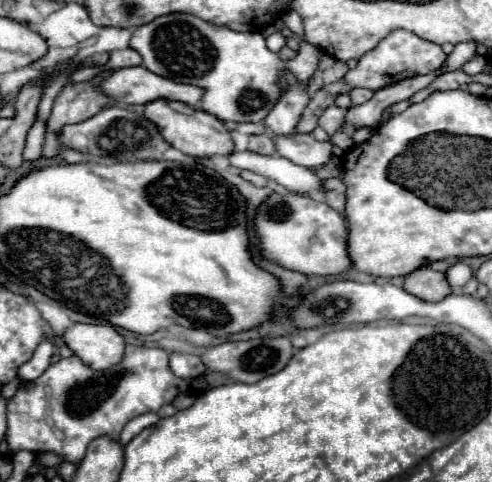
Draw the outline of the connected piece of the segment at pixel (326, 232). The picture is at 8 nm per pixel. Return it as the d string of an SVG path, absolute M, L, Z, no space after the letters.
M273 192L267 196L255 210L253 230L261 258L271 260L281 268L307 276L341 274L351 268L351 258L347 254L345 216L325 202L317 202L305 194Z

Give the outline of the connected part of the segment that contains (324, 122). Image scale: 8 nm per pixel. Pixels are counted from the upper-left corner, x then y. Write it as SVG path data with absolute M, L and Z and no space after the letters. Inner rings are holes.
M329 106L319 116L319 126L331 136L331 134L335 134L335 130L339 130L339 126L343 126L343 114L347 114L347 110L341 110L337 106Z

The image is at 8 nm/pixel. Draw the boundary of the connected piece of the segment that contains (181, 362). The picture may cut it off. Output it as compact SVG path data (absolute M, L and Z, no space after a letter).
M171 352L169 366L173 374L177 374L179 378L197 378L207 372L207 366L203 366L197 354L185 354L185 352Z

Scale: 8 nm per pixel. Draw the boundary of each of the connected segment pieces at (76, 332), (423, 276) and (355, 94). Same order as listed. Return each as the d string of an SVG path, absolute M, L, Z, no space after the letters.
M73 324L61 338L93 370L105 370L123 358L125 340L109 324Z
M421 266L413 274L405 276L403 288L409 294L413 294L413 296L417 296L421 300L427 300L427 302L439 302L439 300L443 300L445 296L451 294L451 288L447 284L445 274L435 272L431 268L427 268L427 266Z
M355 88L355 90L351 90L351 92L349 92L349 96L351 96L353 106L357 106L357 104L365 104L367 100L371 100L373 92L371 92L371 90L367 90L367 88Z

